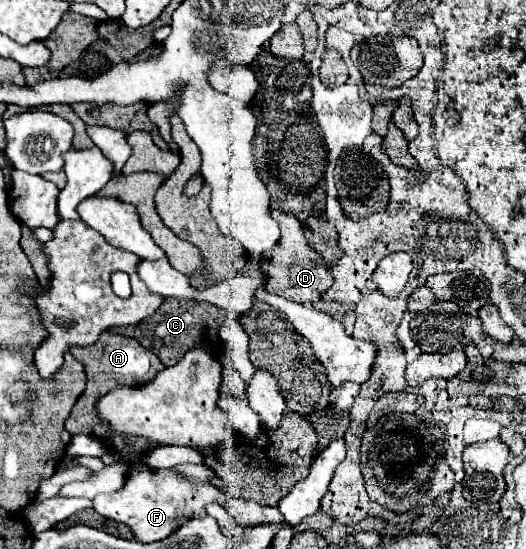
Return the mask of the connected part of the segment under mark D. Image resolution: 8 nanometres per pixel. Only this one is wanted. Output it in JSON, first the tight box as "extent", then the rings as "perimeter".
{"extent":[261,211,333,303],"perimeter":[[[273,211],[273,219],[281,227],[281,239],[279,243],[271,249],[271,257],[263,257],[261,269],[267,275],[265,291],[285,297],[295,303],[315,303],[321,299],[321,295],[331,287],[333,275],[331,275],[331,265],[325,263],[325,259],[313,251],[303,235],[303,225],[299,223],[297,217],[281,211]]]}

